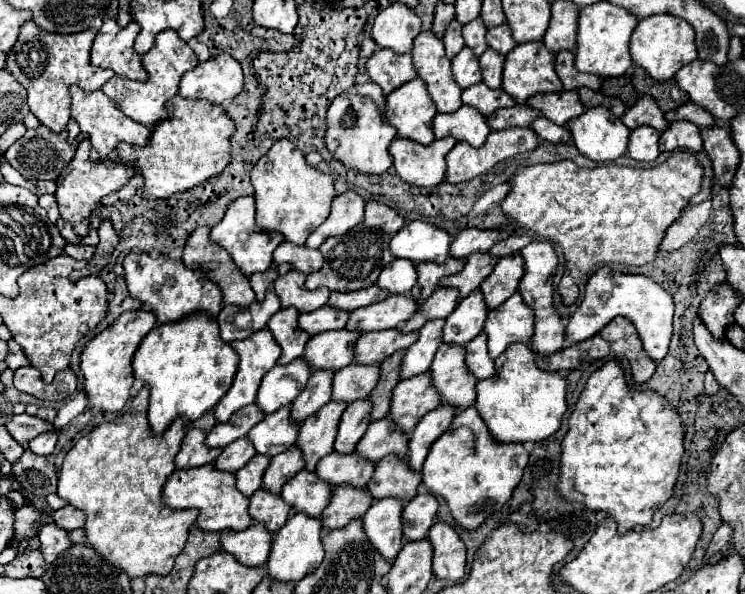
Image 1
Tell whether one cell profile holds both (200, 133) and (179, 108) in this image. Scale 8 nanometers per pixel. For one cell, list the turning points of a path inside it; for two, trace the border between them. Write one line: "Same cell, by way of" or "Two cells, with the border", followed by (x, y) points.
Same cell, by way of (193, 129)

